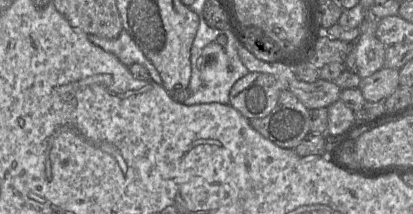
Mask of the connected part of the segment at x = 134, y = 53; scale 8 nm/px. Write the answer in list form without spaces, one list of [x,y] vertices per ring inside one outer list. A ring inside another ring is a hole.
[[[123,29],[115,39],[107,39],[92,34],[88,34],[88,39],[94,45],[115,55],[127,67],[135,63],[145,66],[150,73],[151,79],[157,84],[163,85],[163,80],[158,70],[126,30]]]

